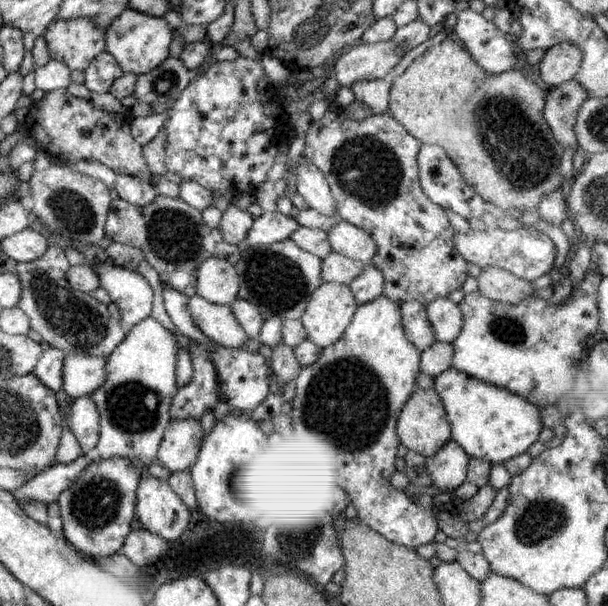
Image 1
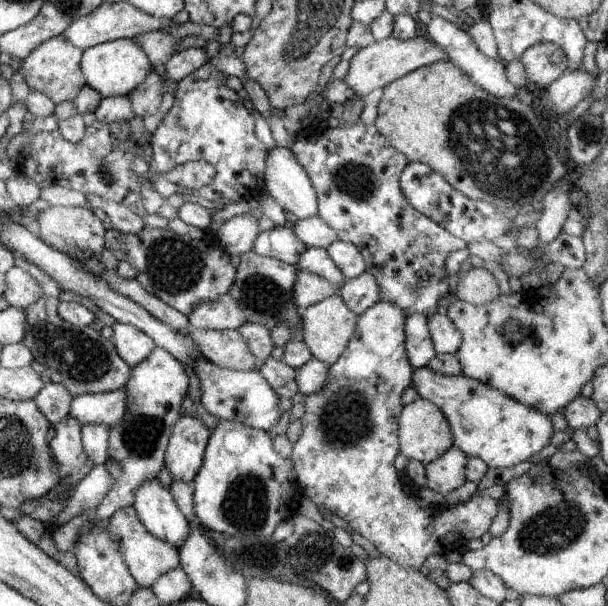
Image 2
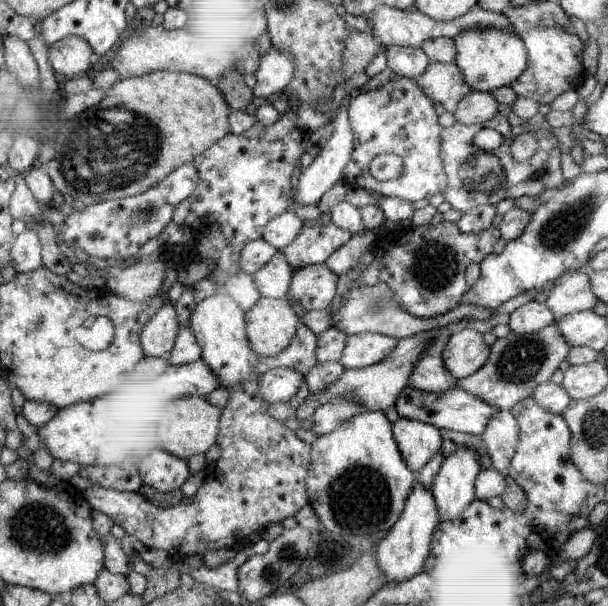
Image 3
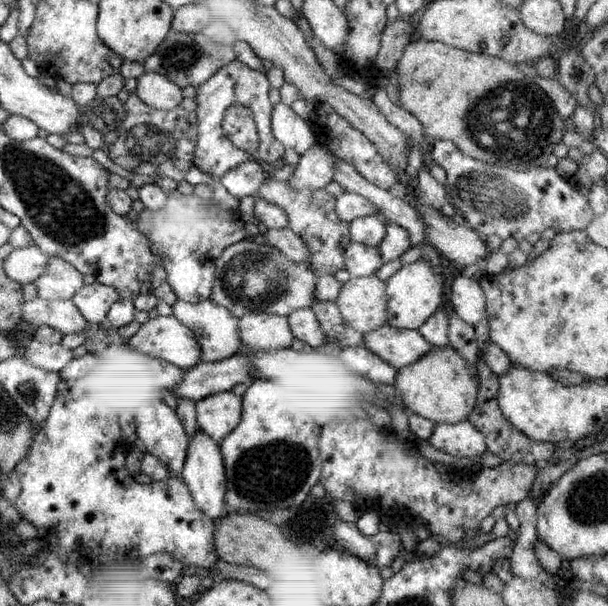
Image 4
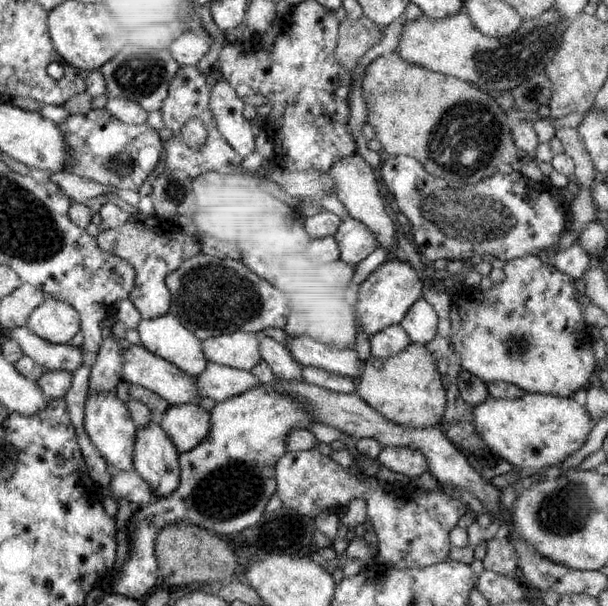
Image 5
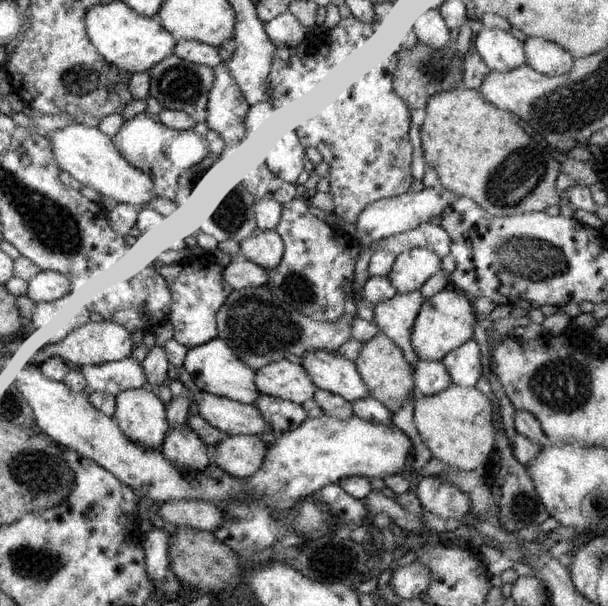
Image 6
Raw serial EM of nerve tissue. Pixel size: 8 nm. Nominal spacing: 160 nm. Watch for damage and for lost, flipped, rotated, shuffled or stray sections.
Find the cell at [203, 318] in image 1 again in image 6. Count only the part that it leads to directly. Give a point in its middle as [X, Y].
[285, 380]

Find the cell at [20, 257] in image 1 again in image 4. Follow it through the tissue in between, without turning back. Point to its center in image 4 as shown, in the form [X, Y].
[63, 282]

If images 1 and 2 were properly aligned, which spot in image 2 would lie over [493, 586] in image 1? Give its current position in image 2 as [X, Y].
[500, 595]

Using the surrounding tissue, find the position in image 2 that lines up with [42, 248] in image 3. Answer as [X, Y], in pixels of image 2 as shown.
[565, 248]

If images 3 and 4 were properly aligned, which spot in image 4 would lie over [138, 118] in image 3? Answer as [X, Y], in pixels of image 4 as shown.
[483, 91]

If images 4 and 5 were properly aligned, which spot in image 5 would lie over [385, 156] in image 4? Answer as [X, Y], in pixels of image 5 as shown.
[342, 173]

